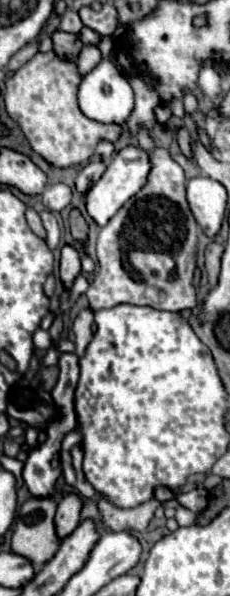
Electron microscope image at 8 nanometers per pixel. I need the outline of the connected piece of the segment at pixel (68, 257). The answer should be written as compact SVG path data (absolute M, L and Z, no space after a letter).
M65 245L63 251L61 251L61 281L63 281L63 287L65 291L71 289L75 277L81 273L81 259L79 259L79 253L71 247L71 245Z

